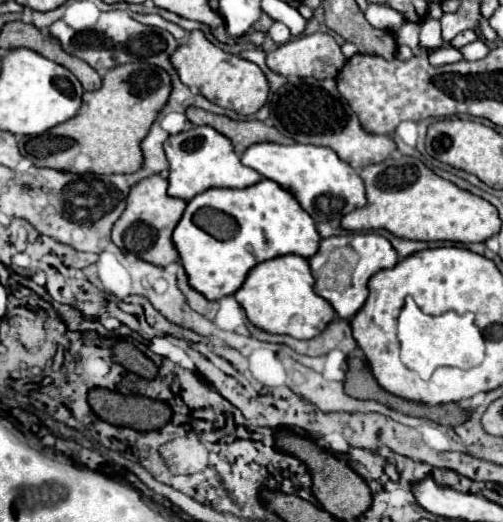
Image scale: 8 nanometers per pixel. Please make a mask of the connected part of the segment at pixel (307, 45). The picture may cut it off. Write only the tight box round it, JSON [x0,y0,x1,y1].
[266,32,346,80]

